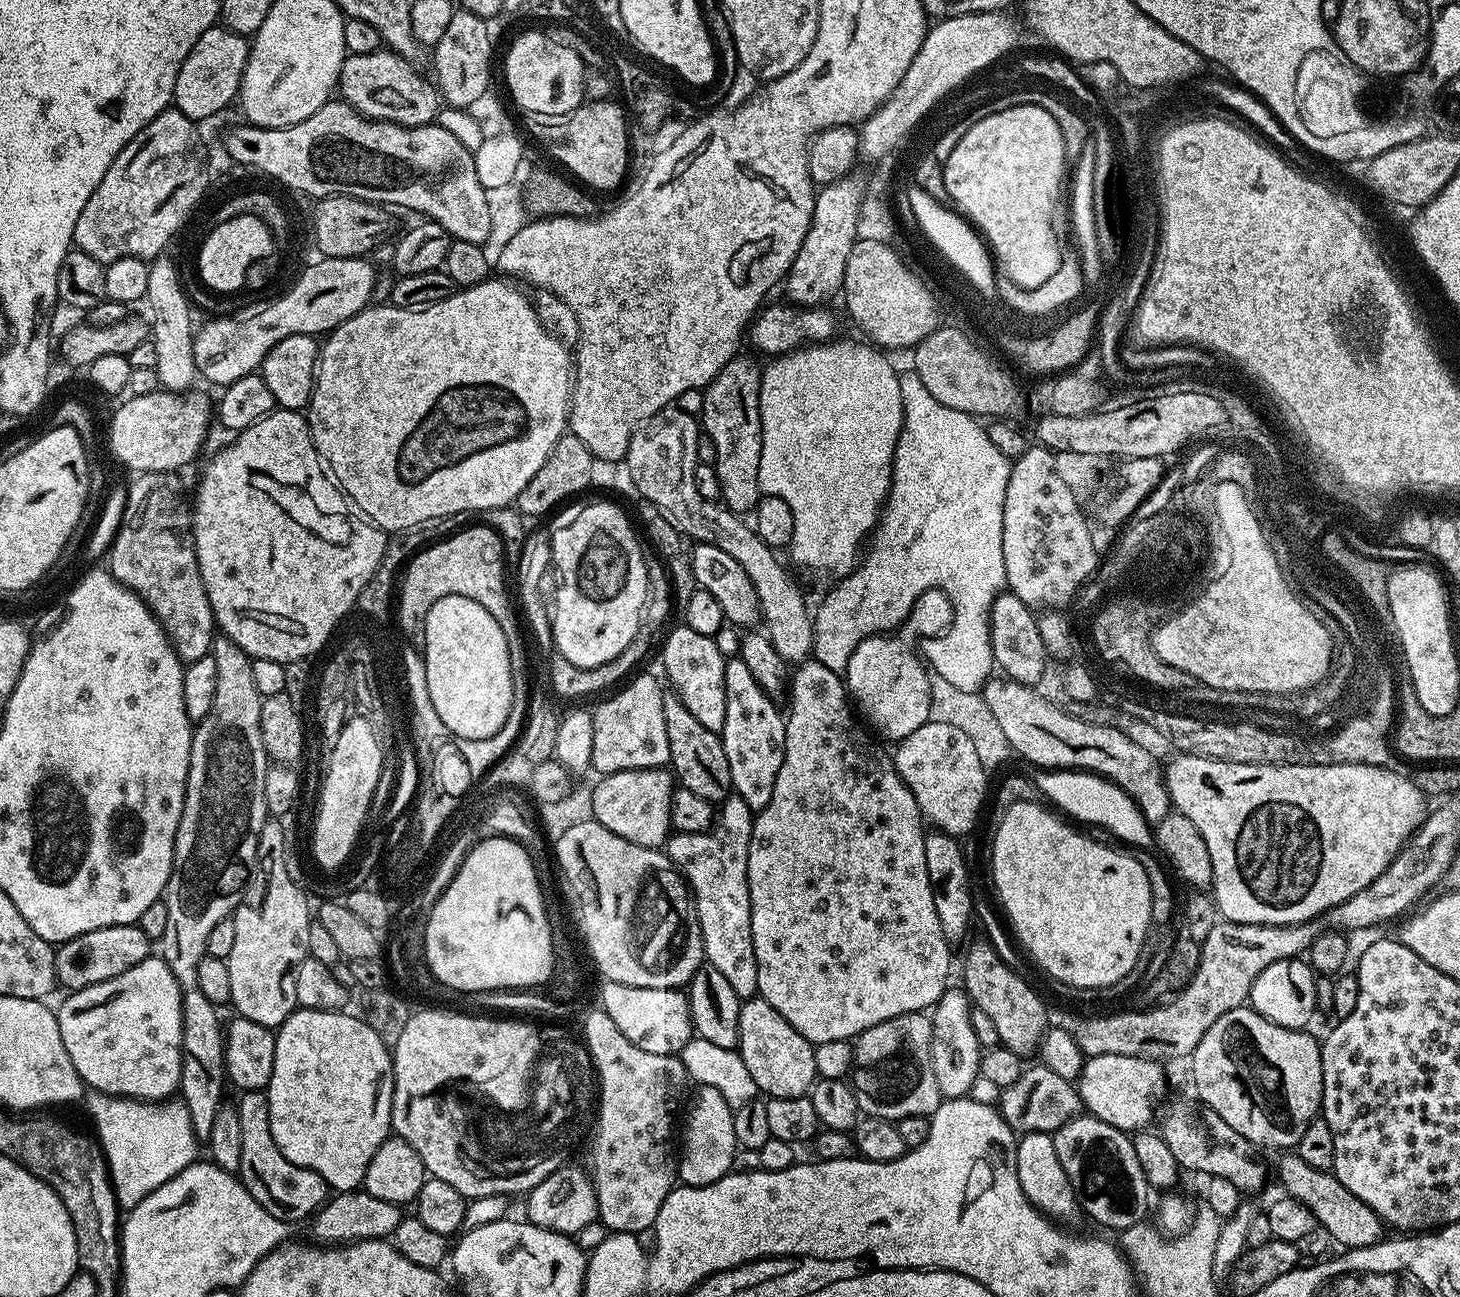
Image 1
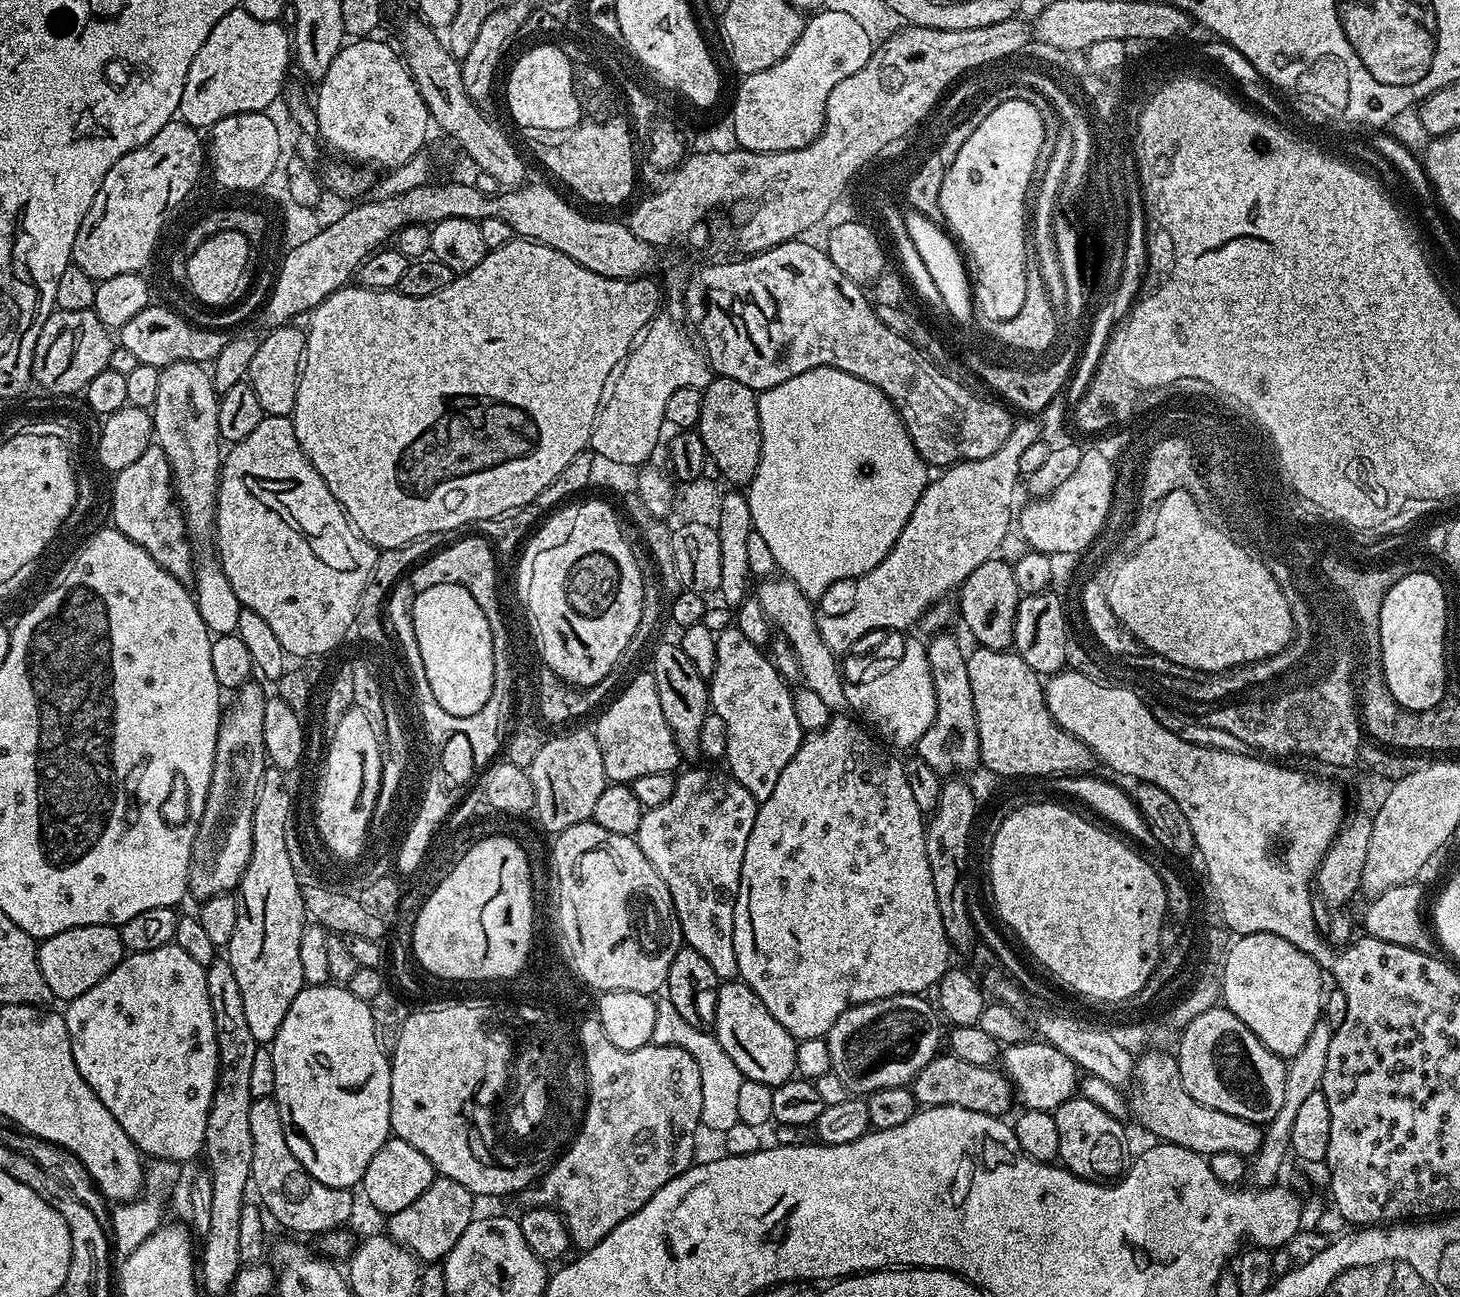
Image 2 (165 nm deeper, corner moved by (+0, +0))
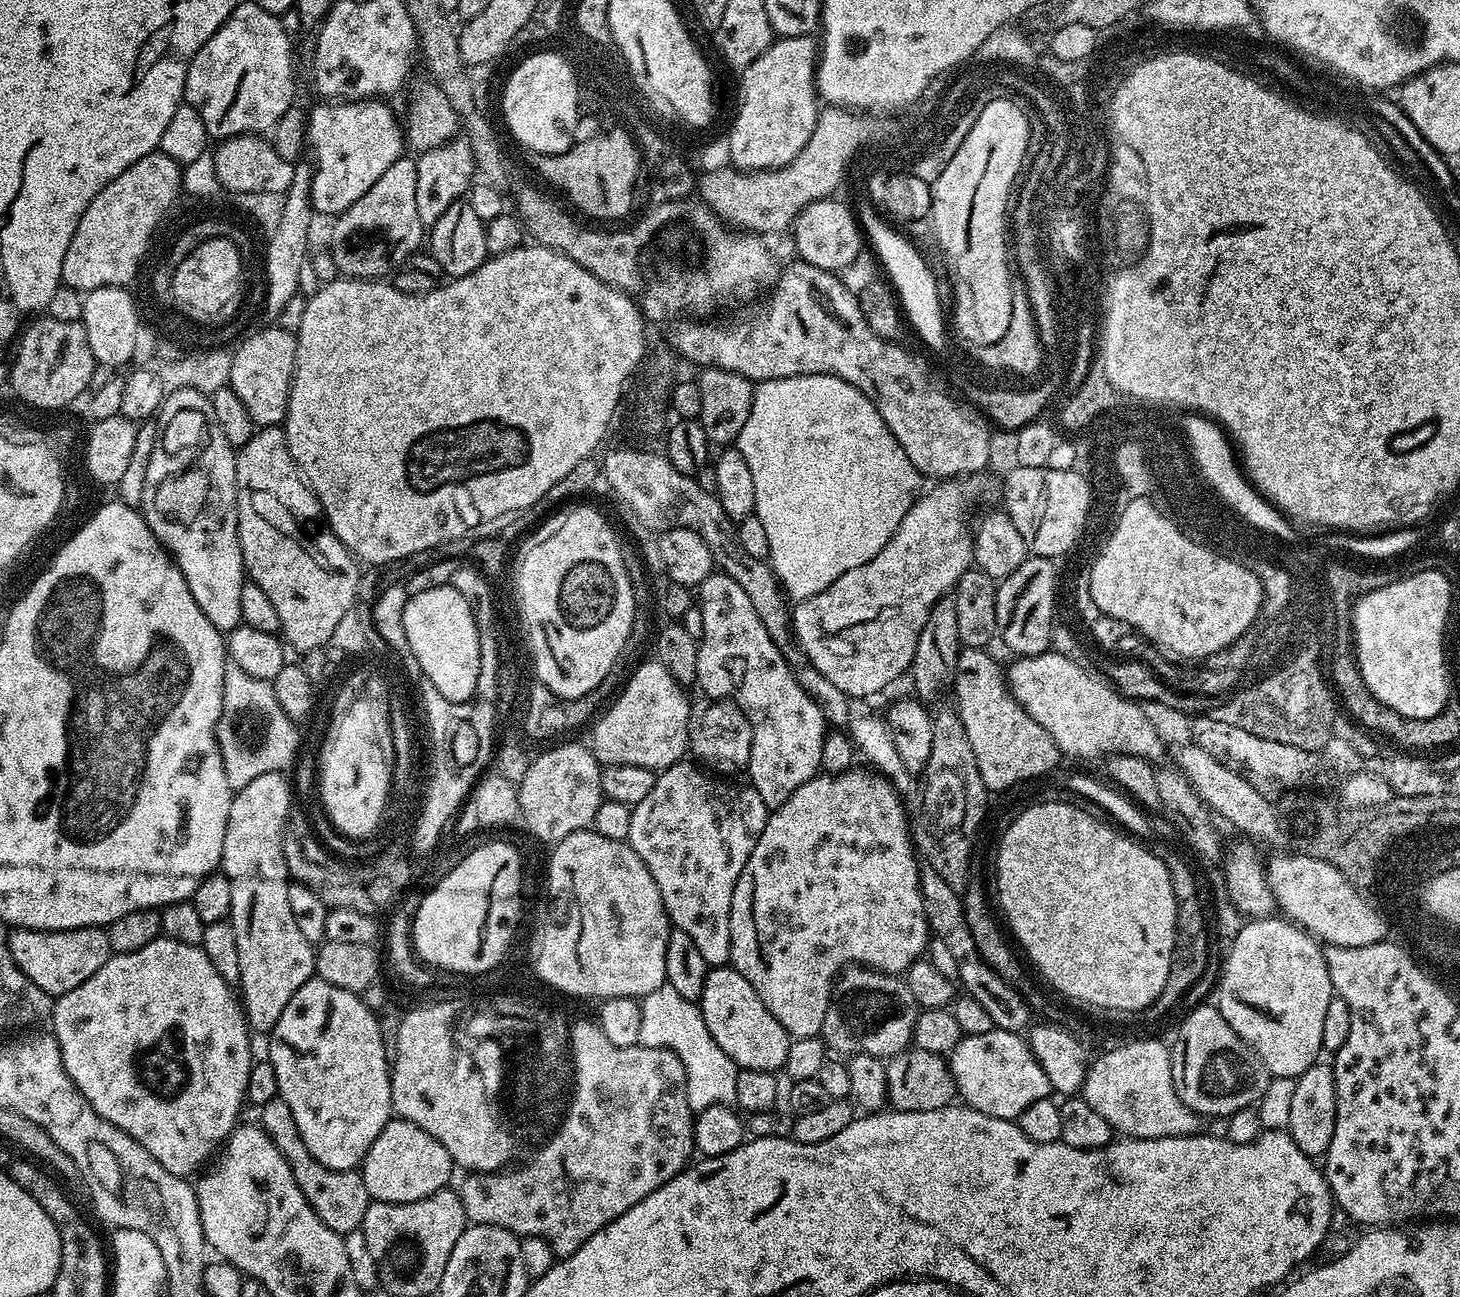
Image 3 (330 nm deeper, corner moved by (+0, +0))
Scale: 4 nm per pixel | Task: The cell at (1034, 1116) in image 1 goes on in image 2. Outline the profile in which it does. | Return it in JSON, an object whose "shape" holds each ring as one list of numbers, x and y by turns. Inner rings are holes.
{"shape":[[938,1054,916,1075,910,1085,917,1105,926,1108,958,1106,962,1110,985,1112,987,1116,1007,1117,1014,1104,1012,1081,996,1066,973,1066,951,1054]]}

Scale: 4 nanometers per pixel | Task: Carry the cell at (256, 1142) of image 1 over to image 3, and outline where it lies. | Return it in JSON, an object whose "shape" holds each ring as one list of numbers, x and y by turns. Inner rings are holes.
{"shape":[[277,1098,266,1102,259,1112,259,1127,272,1139,274,1146,278,1146,282,1158,286,1158,294,1174,294,1182,298,1182,298,1190,302,1190,314,1214,318,1214,318,1218,322,1218,322,1222,335,1232,347,1234,357,1231,363,1225,364,1215,370,1203,363,1175,356,1170,347,1172,322,1166,322,1162,318,1162,314,1154,306,1150,306,1142,302,1142,302,1134,298,1134,298,1126,294,1126,294,1114,290,1114,290,1106,286,1106,284,1100]]}

